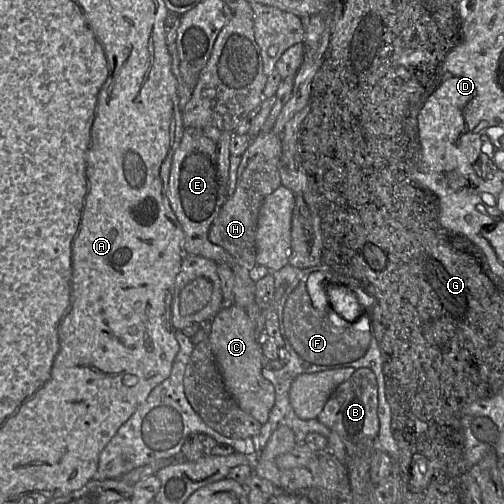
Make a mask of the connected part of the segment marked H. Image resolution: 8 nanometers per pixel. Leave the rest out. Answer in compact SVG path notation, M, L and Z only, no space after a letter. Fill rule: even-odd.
M272 131L261 132L251 138L250 144L241 156L237 171L234 194L229 197L209 230L209 240L223 247L233 257L235 276L234 304L246 308L256 298L256 282L250 277L250 270L257 265L256 230L261 206L265 198L282 185L279 172L282 155L282 135Z

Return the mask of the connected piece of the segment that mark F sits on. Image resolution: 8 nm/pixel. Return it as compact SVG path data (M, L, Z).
M287 264L280 270L270 273L273 273L275 280L273 307L284 340L284 347L289 353L289 360L279 370L265 367L262 369L264 378L270 381L275 388L275 403L270 411L269 419L262 425L260 433L252 437L256 454L261 453L273 432L280 426L288 426L293 430L296 444L305 443L306 436L311 432L319 433L326 438L329 437L331 430L322 424L318 418L303 420L294 411L290 403L289 391L292 382L298 375L343 367L369 368L375 374L378 385L377 413L380 427L376 438L377 449L385 451L393 459L393 469L390 476L399 480L400 487L400 454L391 431L390 406L385 396L383 359L378 342L373 337L372 332L374 297L360 286L345 285L354 292L360 304L360 314L355 320L347 321L331 308L326 292L327 284L321 284L320 289L310 287L309 275L313 273L313 270L300 269Z

